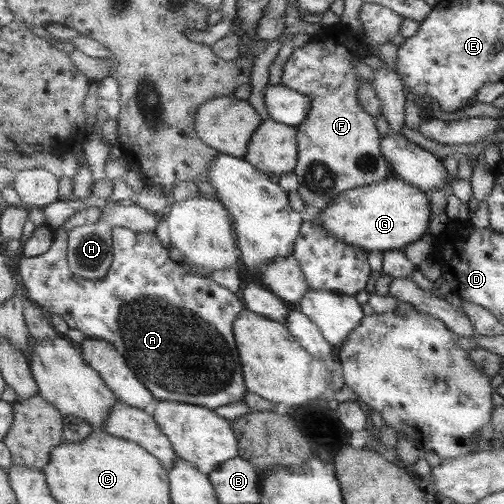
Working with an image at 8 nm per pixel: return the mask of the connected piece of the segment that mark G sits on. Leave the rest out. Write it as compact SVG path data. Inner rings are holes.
M389 176L380 183L341 192L313 221L323 225L337 239L368 251L403 251L409 244L417 242L425 232L429 232L434 224L431 214L433 208L429 194L405 179Z

